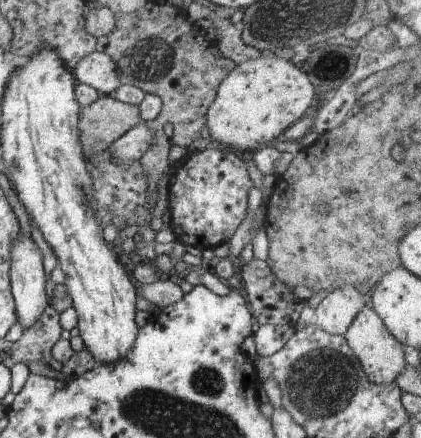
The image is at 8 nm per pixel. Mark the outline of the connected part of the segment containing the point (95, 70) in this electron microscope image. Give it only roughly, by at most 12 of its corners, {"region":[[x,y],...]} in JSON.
{"region":[[102,51],[82,58],[77,83],[102,96],[121,85],[116,64]]}

